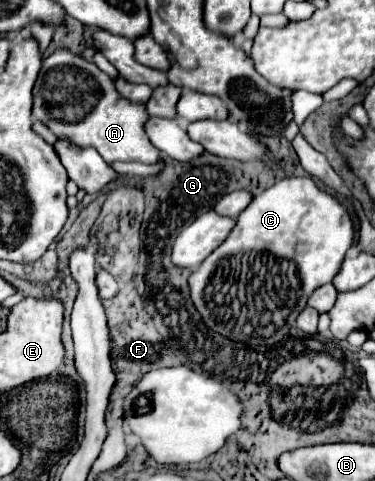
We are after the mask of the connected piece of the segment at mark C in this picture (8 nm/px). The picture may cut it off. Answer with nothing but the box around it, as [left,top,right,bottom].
[190,177,354,345]

